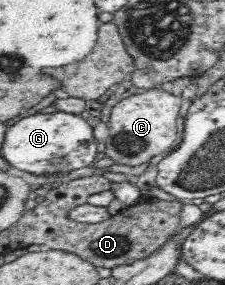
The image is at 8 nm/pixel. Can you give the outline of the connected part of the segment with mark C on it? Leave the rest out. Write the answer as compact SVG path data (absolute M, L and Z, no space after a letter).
M147 90L144 94L135 94L129 98L123 98L121 102L117 102L111 110L108 121L109 138L101 143L101 155L107 156L113 160L115 164L121 166L129 166L129 168L137 168L141 164L148 163L153 156L169 150L175 142L177 134L177 118L179 118L179 109L181 107L182 98L172 96L162 90Z

